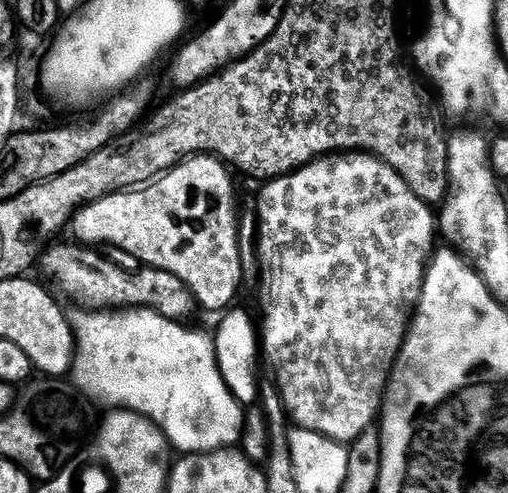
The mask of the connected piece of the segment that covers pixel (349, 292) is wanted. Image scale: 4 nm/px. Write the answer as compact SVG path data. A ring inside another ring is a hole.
M333 152L328 156L320 156L289 174L268 179L262 186L265 187L257 194L257 218L255 217L255 270L261 273L261 283L257 286L257 306L261 309L259 350L263 355L264 365L265 362L269 365L269 370L277 381L275 389L281 395L284 413L293 417L294 427L319 432L336 442L352 444L363 431L370 429L378 421L389 375L393 372L393 365L409 334L409 324L413 321L421 289L425 284L425 272L435 253L433 237L436 239L439 234L434 207L422 200L395 168L368 152Z

